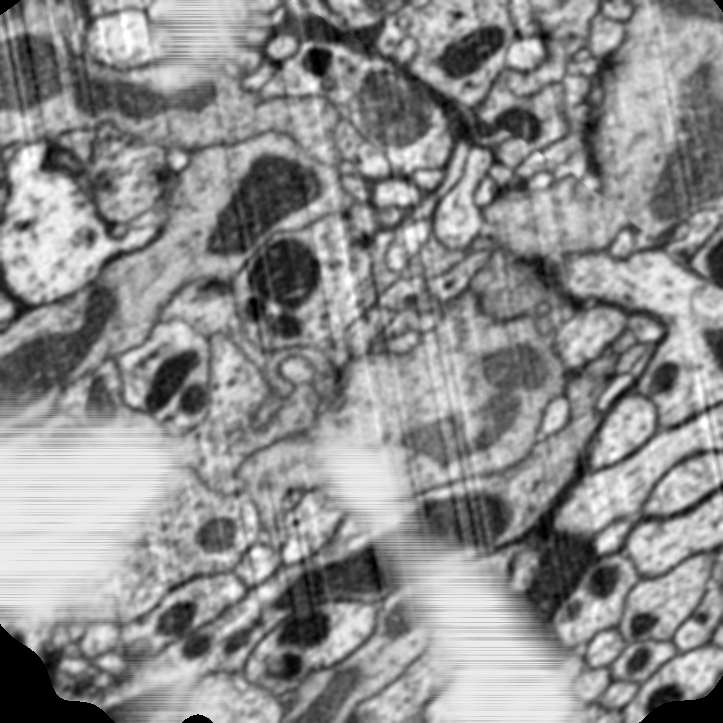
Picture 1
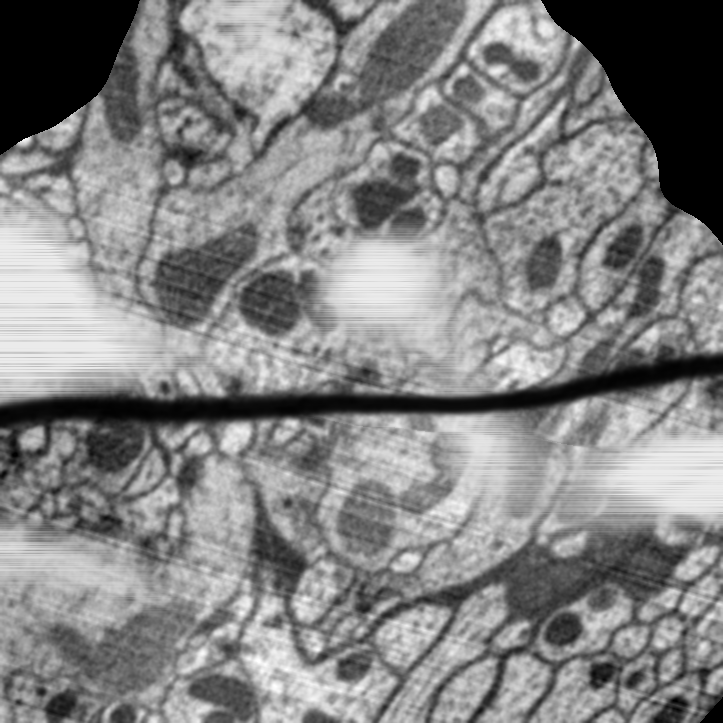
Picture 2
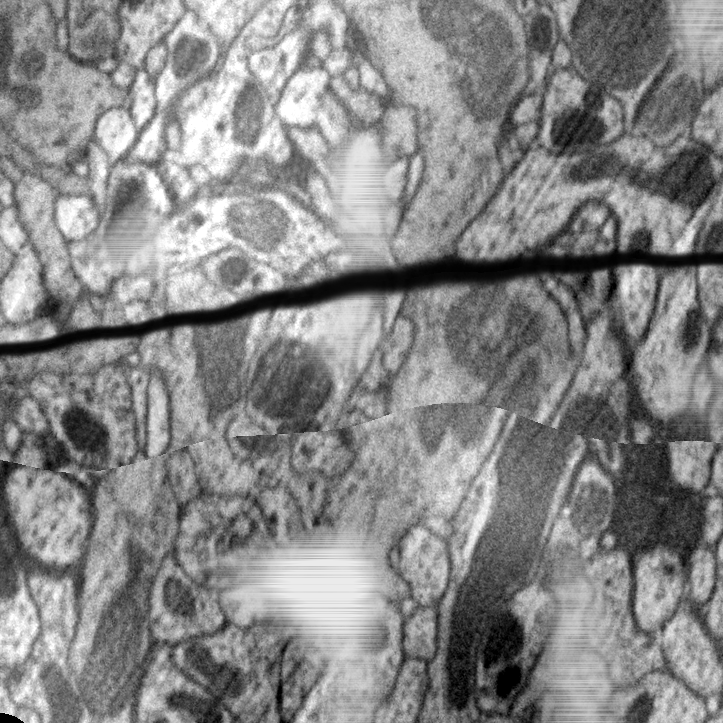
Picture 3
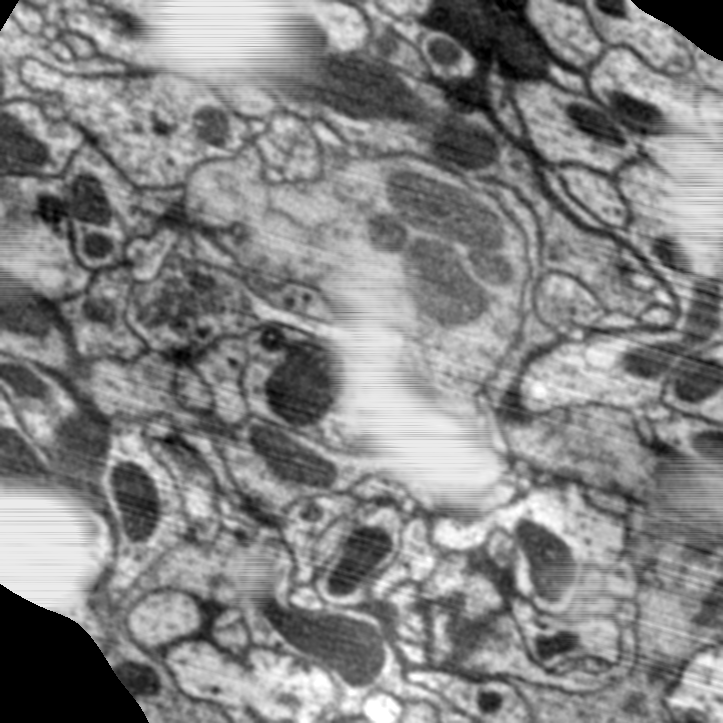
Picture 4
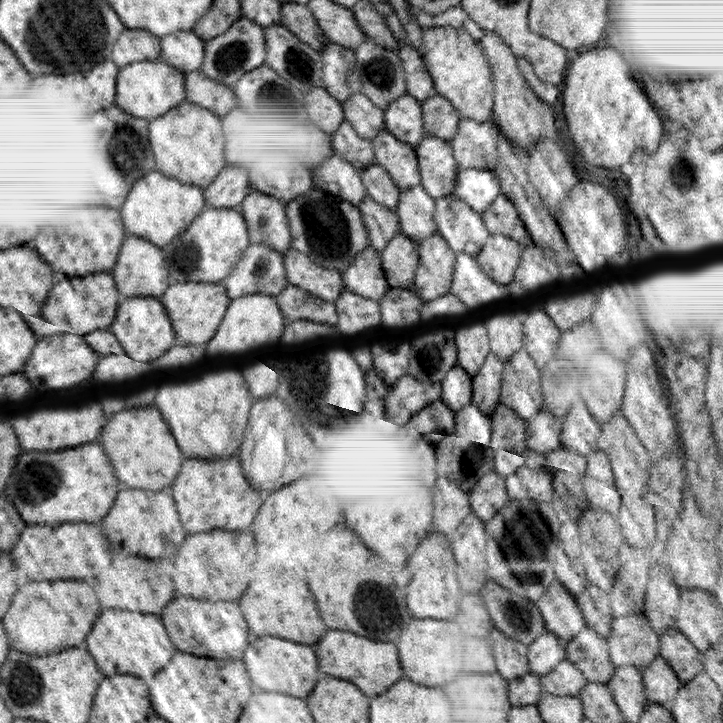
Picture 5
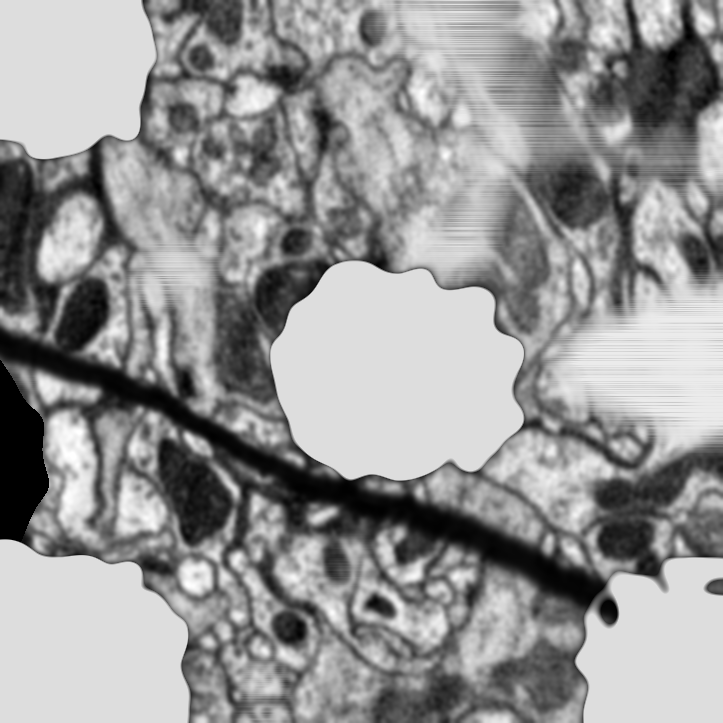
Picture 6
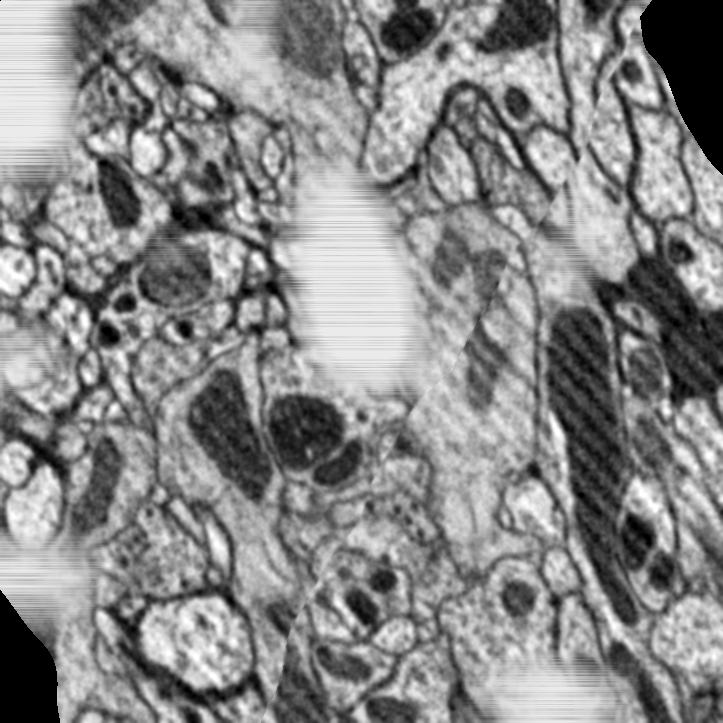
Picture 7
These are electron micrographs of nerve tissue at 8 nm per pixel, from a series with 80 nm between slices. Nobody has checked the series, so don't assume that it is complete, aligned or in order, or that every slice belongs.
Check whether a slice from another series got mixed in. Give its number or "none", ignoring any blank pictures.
5

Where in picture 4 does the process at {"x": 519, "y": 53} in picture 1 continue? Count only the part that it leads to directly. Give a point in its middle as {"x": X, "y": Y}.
{"x": 558, "y": 534}

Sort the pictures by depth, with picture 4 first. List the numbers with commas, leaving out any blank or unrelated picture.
4, 6, 3, 7, 1, 2

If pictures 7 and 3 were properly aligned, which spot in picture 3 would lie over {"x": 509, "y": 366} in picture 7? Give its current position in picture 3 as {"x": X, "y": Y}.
{"x": 475, "y": 414}

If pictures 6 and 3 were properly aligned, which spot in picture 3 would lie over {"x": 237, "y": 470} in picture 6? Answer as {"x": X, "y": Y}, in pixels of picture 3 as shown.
{"x": 175, "y": 228}

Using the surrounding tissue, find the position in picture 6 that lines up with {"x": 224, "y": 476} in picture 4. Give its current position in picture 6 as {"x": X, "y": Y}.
{"x": 179, "y": 334}

